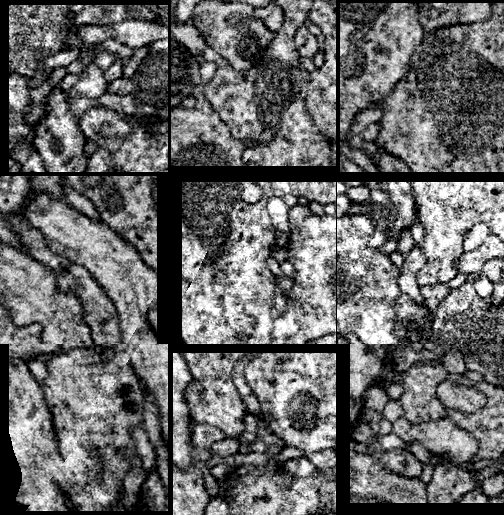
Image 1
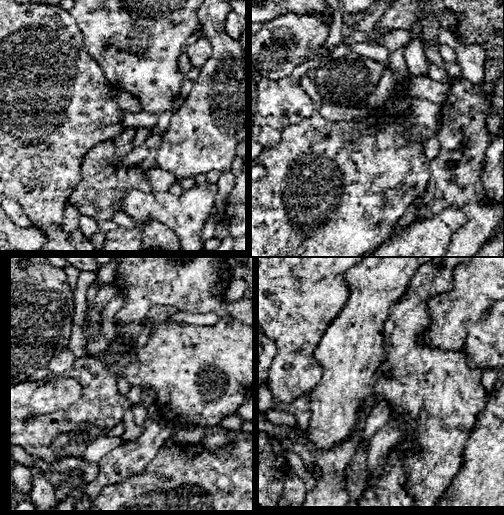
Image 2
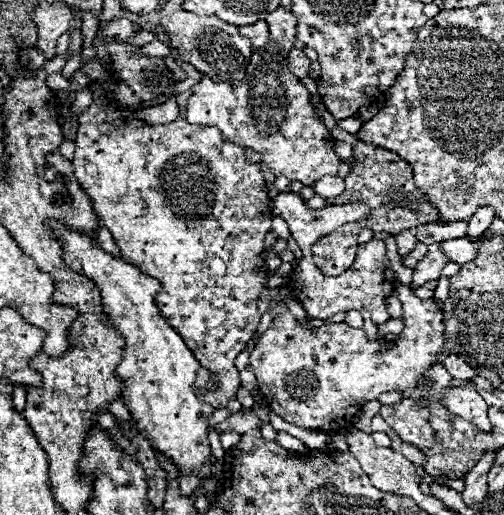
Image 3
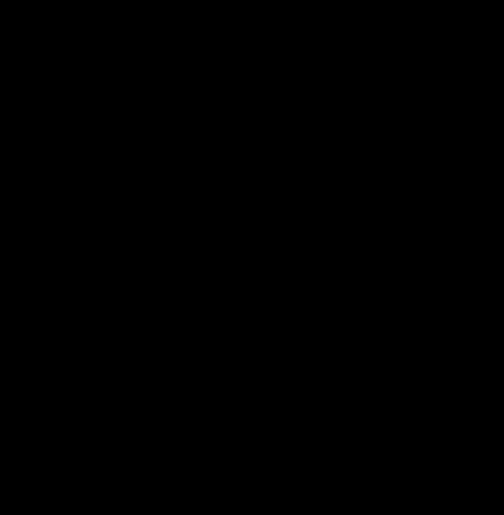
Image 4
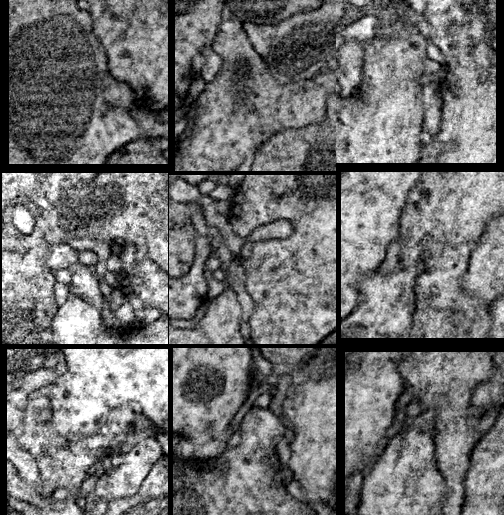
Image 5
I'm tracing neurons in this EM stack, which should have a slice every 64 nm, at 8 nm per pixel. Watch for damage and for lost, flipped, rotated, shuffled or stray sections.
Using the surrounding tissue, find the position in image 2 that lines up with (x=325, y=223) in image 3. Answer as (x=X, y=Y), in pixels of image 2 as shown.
(x=171, y=215)

